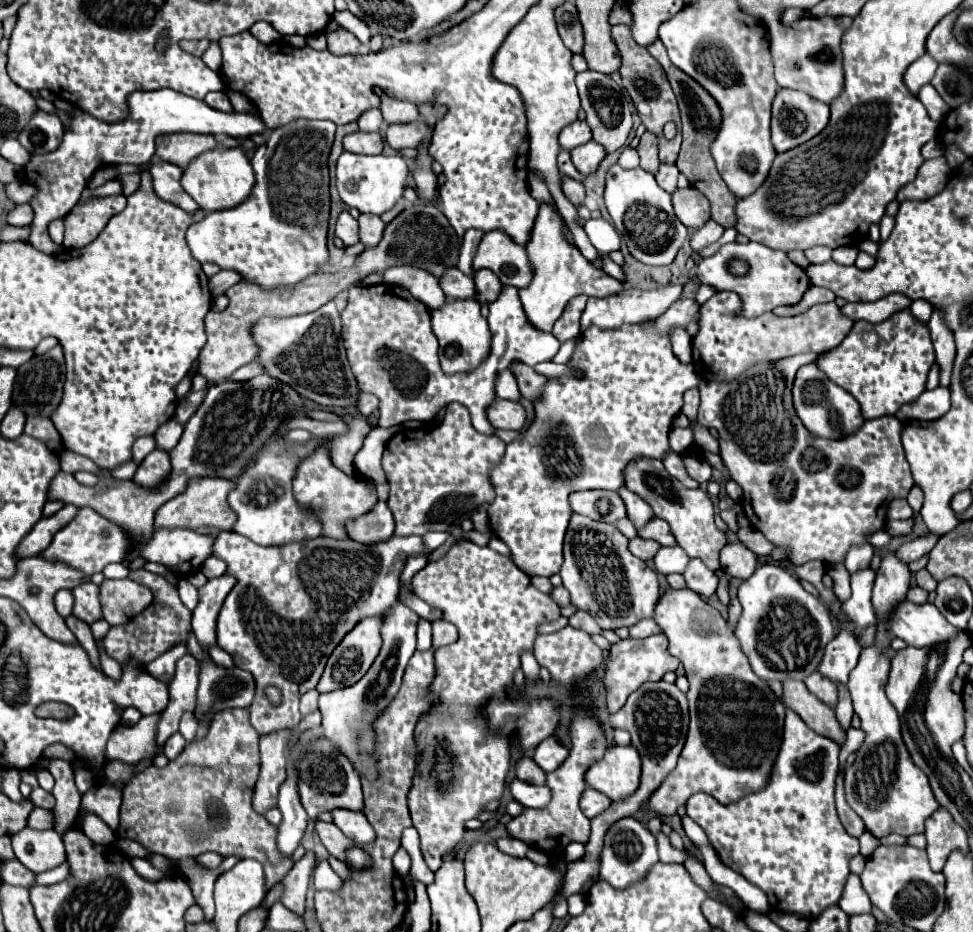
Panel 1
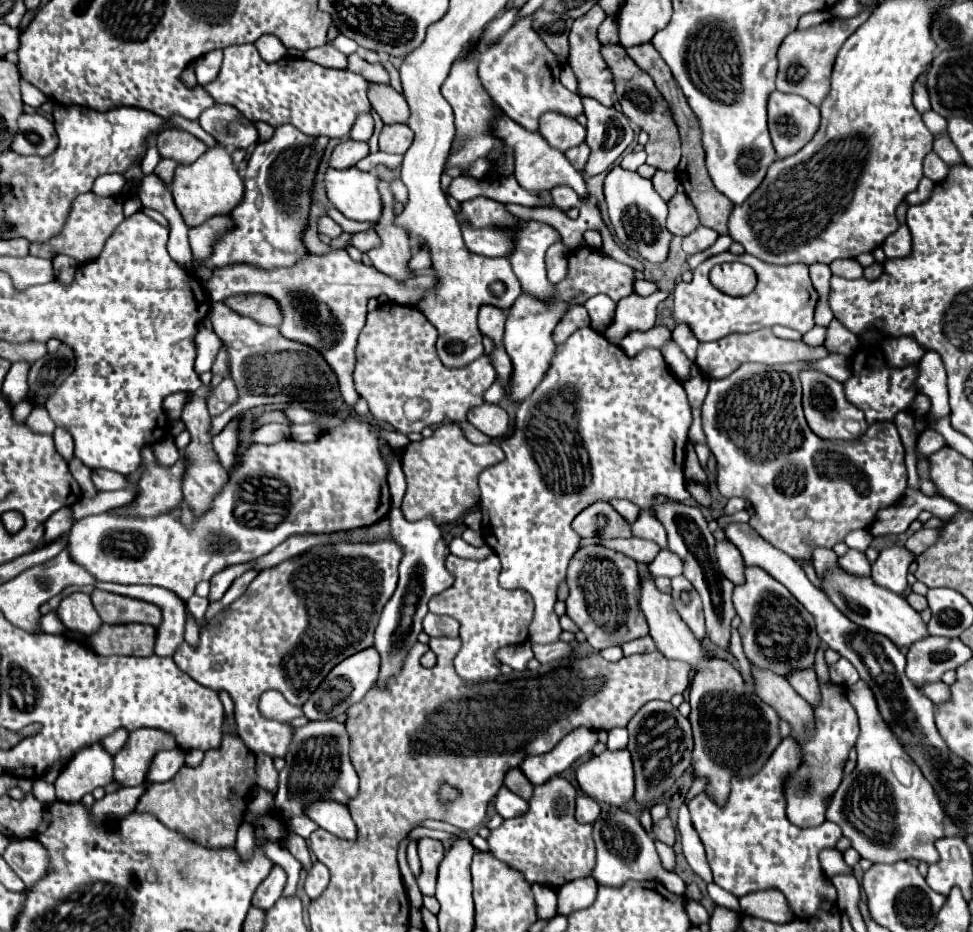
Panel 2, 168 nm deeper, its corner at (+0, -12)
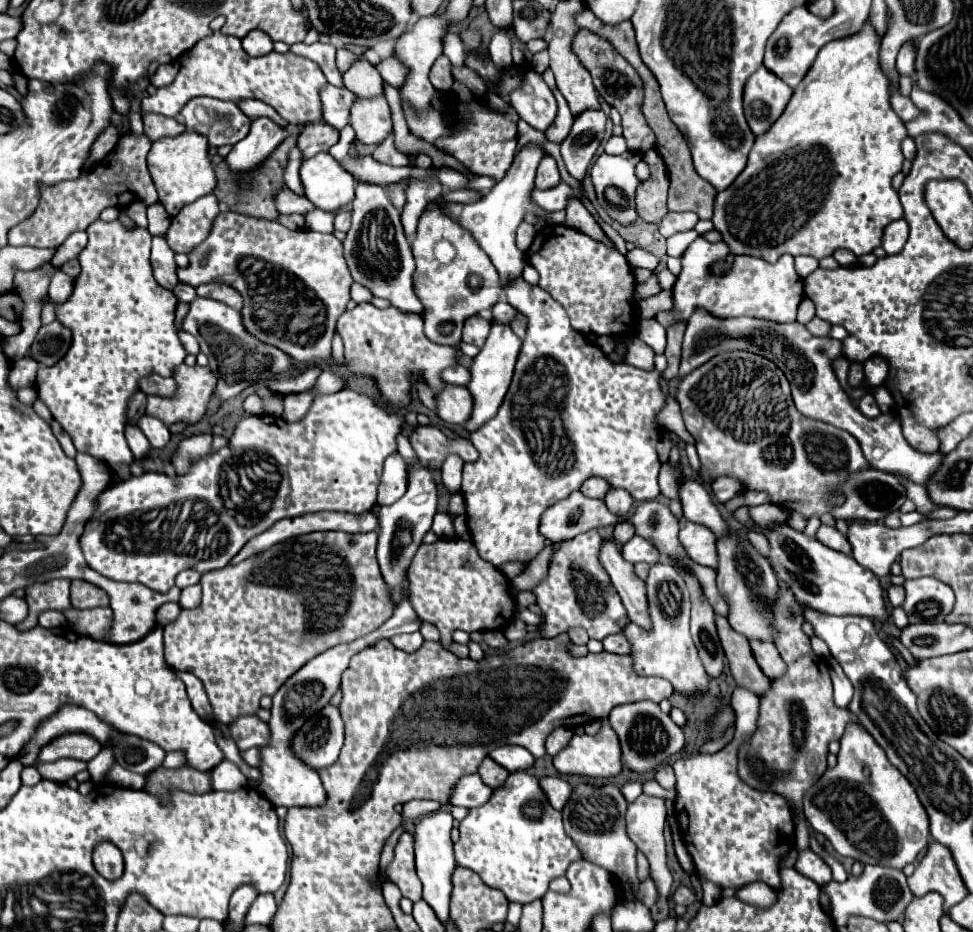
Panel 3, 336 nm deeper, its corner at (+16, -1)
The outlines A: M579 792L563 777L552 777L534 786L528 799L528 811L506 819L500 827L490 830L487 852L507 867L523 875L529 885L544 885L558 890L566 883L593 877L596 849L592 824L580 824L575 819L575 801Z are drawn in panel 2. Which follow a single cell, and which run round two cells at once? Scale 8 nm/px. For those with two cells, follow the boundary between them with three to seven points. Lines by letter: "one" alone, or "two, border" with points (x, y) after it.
A: one

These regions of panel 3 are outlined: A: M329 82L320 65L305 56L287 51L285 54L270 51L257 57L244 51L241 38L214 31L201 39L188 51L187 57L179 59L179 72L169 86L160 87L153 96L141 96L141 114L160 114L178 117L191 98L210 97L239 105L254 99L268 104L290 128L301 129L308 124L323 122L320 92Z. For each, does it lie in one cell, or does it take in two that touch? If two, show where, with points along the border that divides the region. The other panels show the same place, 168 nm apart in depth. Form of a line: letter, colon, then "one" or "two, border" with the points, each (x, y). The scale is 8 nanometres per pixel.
A: one

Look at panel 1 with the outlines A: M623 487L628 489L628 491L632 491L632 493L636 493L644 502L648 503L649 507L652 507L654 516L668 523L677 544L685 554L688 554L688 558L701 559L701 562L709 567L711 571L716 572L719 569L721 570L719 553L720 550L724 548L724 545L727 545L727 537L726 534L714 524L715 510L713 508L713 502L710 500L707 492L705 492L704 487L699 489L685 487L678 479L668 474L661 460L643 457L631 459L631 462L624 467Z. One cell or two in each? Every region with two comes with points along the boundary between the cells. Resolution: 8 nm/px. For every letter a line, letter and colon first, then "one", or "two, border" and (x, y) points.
A: one

